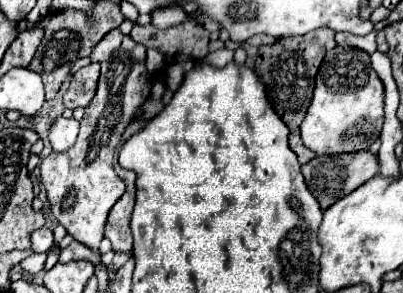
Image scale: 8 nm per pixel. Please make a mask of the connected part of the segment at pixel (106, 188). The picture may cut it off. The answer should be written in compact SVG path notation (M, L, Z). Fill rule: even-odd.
M119 29L109 31L95 45L89 59L101 65L97 93L79 121L81 129L75 145L63 153L47 155L41 161L41 179L59 225L79 243L97 251L107 215L125 191L125 183L113 171L113 155L121 145L123 129L135 119L135 113L151 93L151 75L145 69L145 47Z

